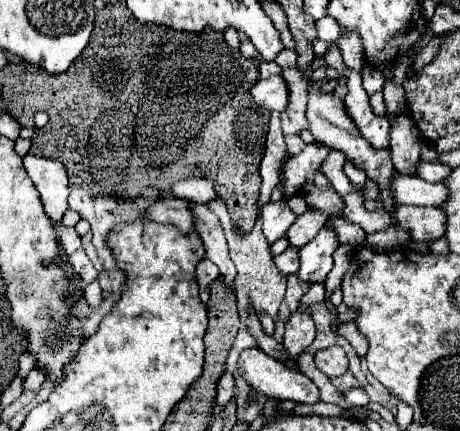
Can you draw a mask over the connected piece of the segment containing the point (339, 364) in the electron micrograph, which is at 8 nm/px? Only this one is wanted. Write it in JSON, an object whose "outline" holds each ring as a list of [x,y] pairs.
{"outline":[[[333,345],[329,349],[323,349],[323,351],[315,353],[315,363],[329,379],[347,373],[347,369],[349,369],[347,355],[339,345]]]}

